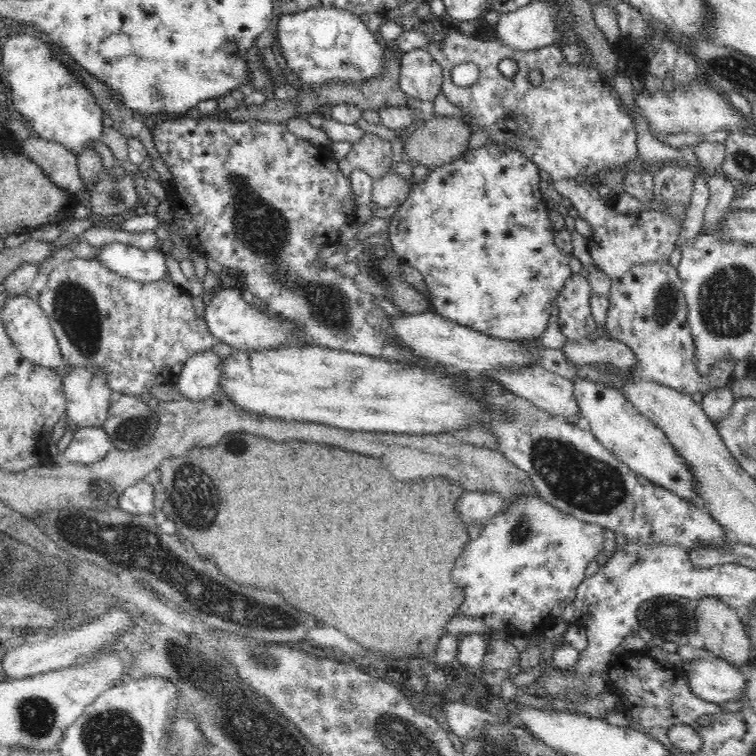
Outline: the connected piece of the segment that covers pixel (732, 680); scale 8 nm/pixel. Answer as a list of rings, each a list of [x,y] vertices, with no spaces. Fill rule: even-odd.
[[[717,658],[684,661],[682,670],[692,692],[706,702],[722,704],[730,700],[746,700],[747,677],[728,661]]]

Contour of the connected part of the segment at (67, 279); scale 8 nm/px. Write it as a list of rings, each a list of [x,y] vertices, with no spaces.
[[[74,256],[64,263],[57,263],[57,268],[48,276],[47,285],[39,292],[38,301],[50,318],[65,365],[103,368],[107,385],[116,396],[140,396],[150,391],[152,386],[172,383],[174,364],[184,364],[192,354],[209,350],[216,342],[204,318],[196,314],[192,296],[181,287],[165,278],[154,282],[122,278],[106,269],[97,258],[82,259]]]

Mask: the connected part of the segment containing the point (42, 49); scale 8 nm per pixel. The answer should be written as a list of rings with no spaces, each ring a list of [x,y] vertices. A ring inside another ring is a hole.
[[[22,29],[2,46],[2,67],[10,86],[12,108],[32,126],[33,136],[57,142],[78,155],[91,148],[91,142],[102,138],[103,110],[94,95],[52,58],[42,40],[32,36],[31,31],[28,34]]]

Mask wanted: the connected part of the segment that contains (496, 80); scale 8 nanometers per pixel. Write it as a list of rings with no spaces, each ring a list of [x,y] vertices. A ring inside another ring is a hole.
[[[480,29],[474,34],[452,32],[444,36],[442,42],[431,40],[425,48],[434,61],[442,67],[441,92],[452,104],[466,113],[460,116],[460,121],[466,123],[472,133],[485,130],[490,142],[497,142],[502,146],[517,150],[534,162],[539,170],[548,172],[553,181],[576,178],[580,174],[586,177],[594,176],[599,170],[621,168],[626,170],[637,160],[636,138],[638,134],[636,134],[634,118],[630,116],[630,112],[624,107],[614,90],[614,83],[602,75],[602,72],[596,66],[592,66],[586,58],[573,66],[568,64],[558,43],[538,50],[530,50],[530,52],[517,52],[501,42],[498,35],[486,36]],[[506,58],[514,60],[518,65],[518,71],[511,78],[504,77],[498,69],[500,62]],[[468,62],[474,62],[478,67],[478,80],[472,86],[460,88],[450,80],[450,72],[454,66]],[[534,70],[538,70],[543,76],[539,86],[528,80],[528,74]]]

